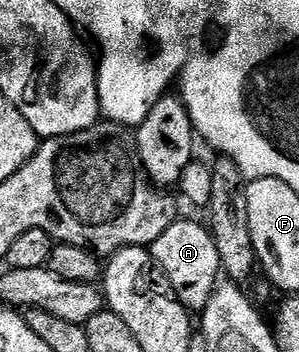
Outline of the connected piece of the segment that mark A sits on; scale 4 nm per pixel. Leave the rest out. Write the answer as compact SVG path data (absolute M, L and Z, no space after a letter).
M176 218L149 246L151 259L158 271L167 279L166 287L176 300L187 307L192 314L202 313L204 306L213 298L215 289L221 284L221 258L217 254L217 242L213 242L211 229L206 223L198 224L195 220Z

